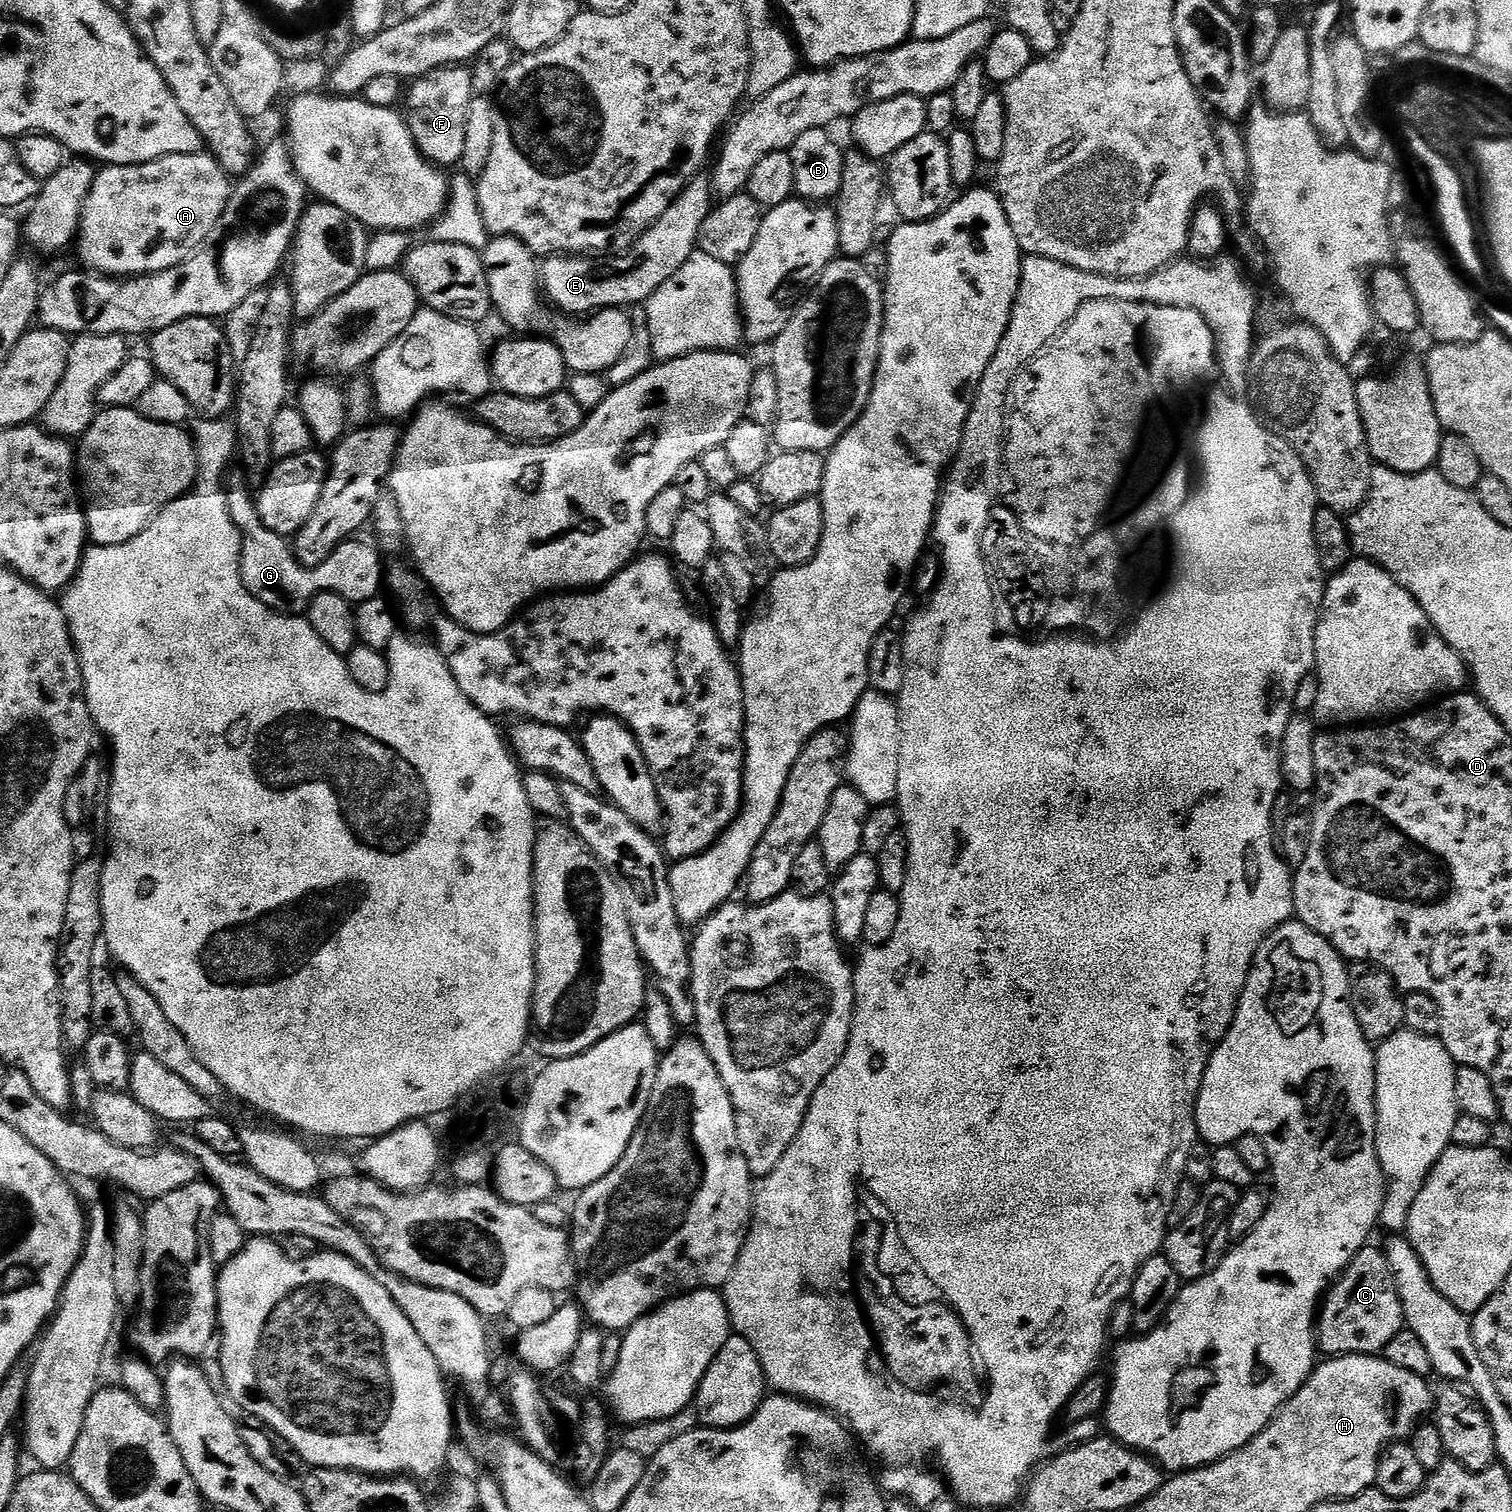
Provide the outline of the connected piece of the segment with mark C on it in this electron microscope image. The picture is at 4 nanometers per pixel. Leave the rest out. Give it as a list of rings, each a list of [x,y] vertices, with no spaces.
[[[1366,1246],[1348,1263],[1348,1267],[1340,1273],[1335,1281],[1334,1287],[1323,1297],[1314,1327],[1316,1343],[1319,1351],[1325,1357],[1375,1356],[1383,1353],[1384,1348],[1390,1342],[1390,1338],[1394,1338],[1394,1334],[1405,1331],[1402,1302],[1398,1298],[1398,1290],[1388,1260],[1379,1247],[1372,1247]]]

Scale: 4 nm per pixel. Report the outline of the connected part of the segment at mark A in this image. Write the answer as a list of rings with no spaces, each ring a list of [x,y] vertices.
[[[203,151],[195,152],[194,154],[170,154],[157,160],[151,160],[145,164],[110,164],[101,167],[90,186],[90,194],[86,194],[86,198],[84,199],[82,216],[80,218],[80,231],[74,241],[74,249],[76,248],[81,262],[84,263],[81,265],[87,271],[101,276],[127,278],[130,276],[145,276],[151,272],[170,270],[182,263],[183,260],[188,259],[197,248],[203,245],[204,241],[208,239],[208,235],[216,229],[216,223],[222,218],[222,214],[228,205],[229,195],[230,177],[228,173],[220,169],[220,164],[215,158],[210,154],[205,154]]]

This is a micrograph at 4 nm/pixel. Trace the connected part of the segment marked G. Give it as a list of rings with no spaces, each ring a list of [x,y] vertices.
[[[229,475],[226,484],[228,487],[226,506],[230,510],[230,518],[234,522],[234,526],[238,526],[242,533],[240,583],[246,586],[246,590],[250,590],[250,594],[254,598],[258,598],[258,602],[262,602],[270,610],[284,613],[285,616],[298,616],[307,613],[312,604],[312,599],[319,592],[333,592],[352,601],[353,605],[360,604],[363,600],[377,599],[379,592],[376,591],[379,588],[381,591],[382,581],[386,576],[386,568],[385,565],[380,565],[381,553],[375,547],[372,549],[370,545],[363,544],[360,538],[346,540],[334,550],[334,554],[330,554],[330,558],[326,558],[326,562],[322,562],[316,568],[306,568],[296,561],[296,553],[292,551],[291,543],[285,537],[274,534],[274,530],[266,530],[266,526],[262,526],[262,522],[258,518],[255,495],[251,491],[248,493],[240,485],[239,478]]]

